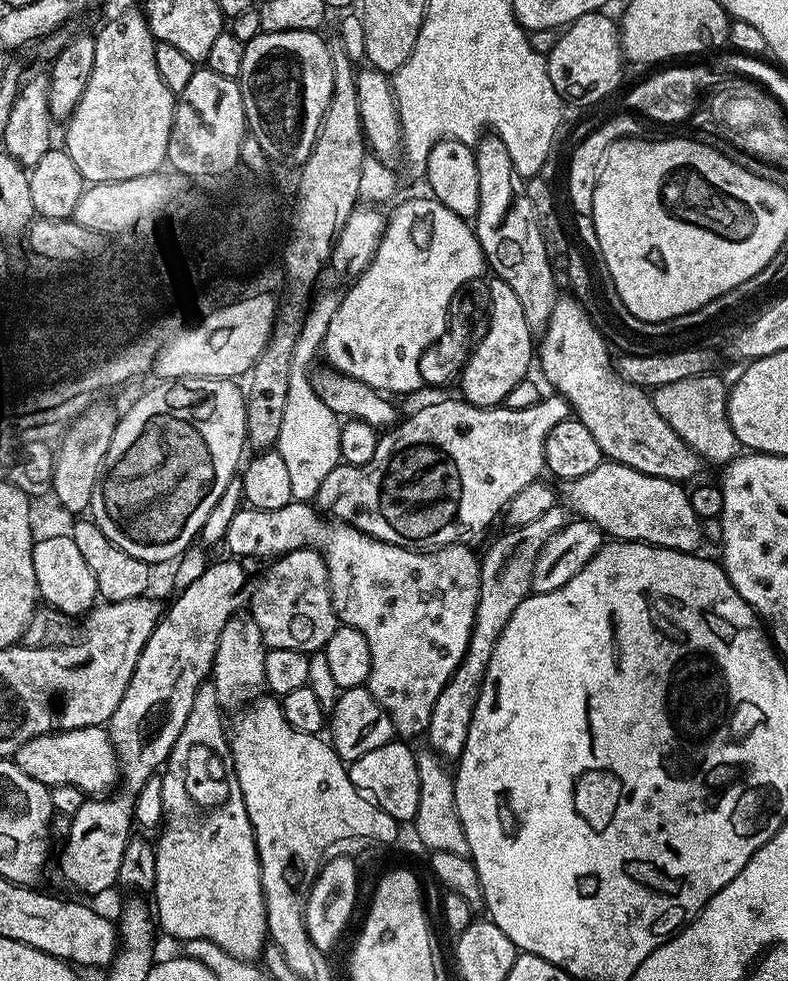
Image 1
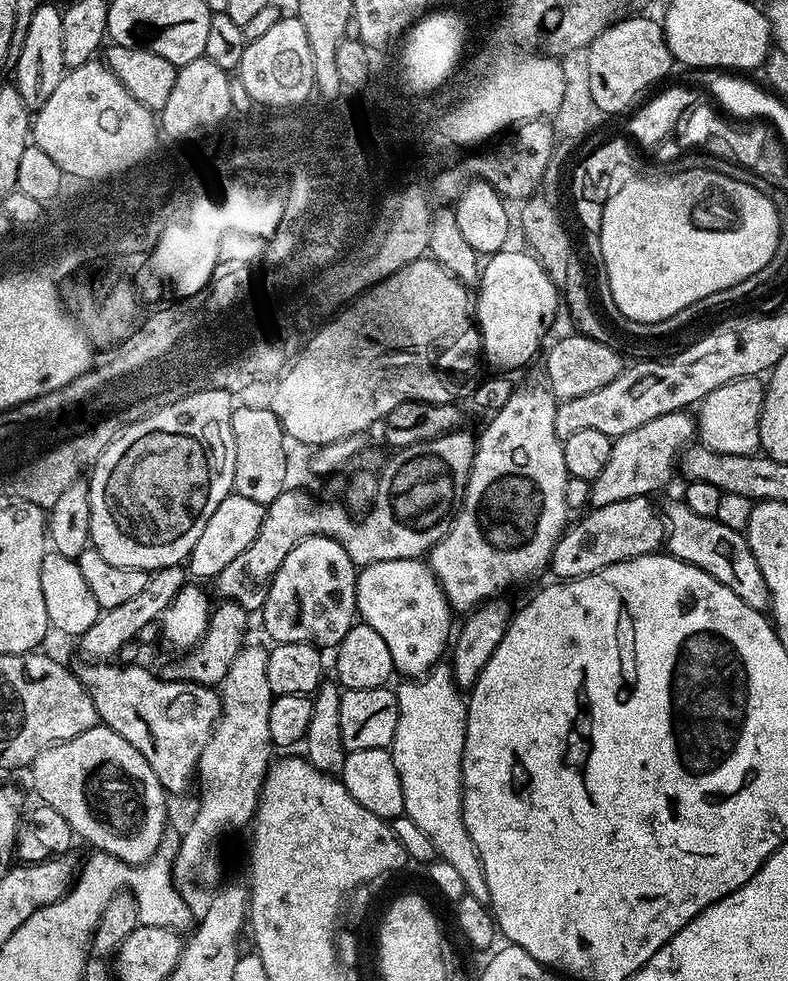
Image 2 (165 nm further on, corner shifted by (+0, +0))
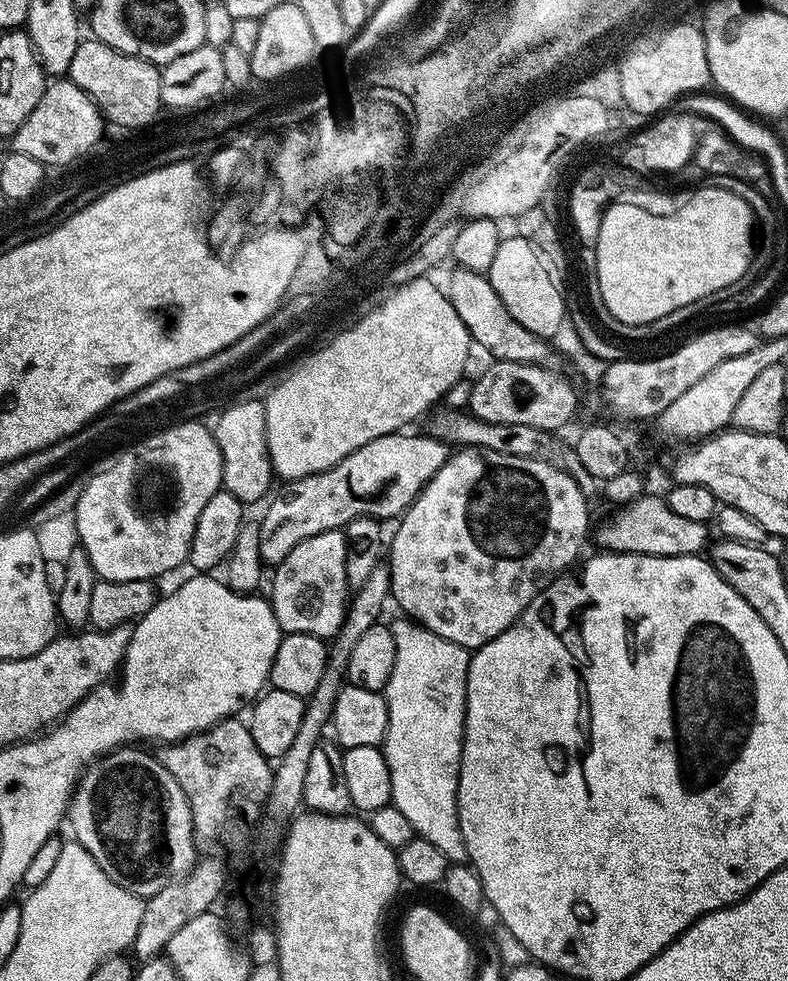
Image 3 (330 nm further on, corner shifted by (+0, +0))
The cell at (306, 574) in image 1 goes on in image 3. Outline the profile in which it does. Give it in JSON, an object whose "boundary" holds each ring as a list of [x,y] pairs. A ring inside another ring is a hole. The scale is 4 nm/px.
{"boundary":[[[343,531],[314,534],[314,538],[306,538],[306,542],[298,542],[281,564],[275,565],[272,576],[272,596],[270,603],[274,610],[274,618],[278,618],[281,633],[310,634],[321,638],[331,638],[342,626],[344,613],[348,611],[350,589],[346,582],[346,542]]]}

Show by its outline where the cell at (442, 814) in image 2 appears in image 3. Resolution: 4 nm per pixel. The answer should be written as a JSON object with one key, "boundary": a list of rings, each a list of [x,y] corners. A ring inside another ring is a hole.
{"boundary":[[[411,618],[391,621],[394,634],[394,670],[390,682],[384,688],[388,701],[388,729],[384,735],[382,751],[386,766],[390,770],[392,803],[414,826],[417,837],[431,842],[452,864],[463,864],[468,860],[468,851],[462,838],[458,822],[458,778],[460,777],[460,755],[464,749],[464,707],[468,689],[469,649],[458,646],[428,628],[423,628]]]}

